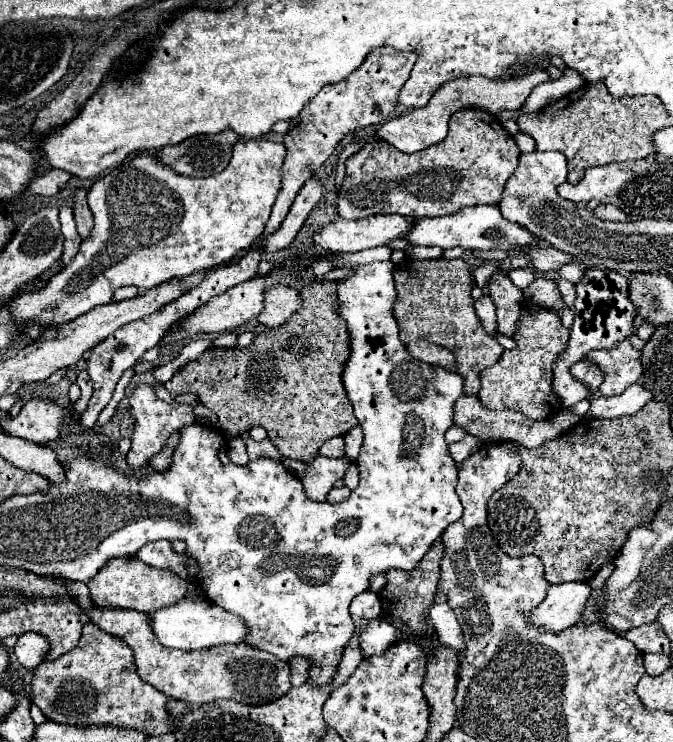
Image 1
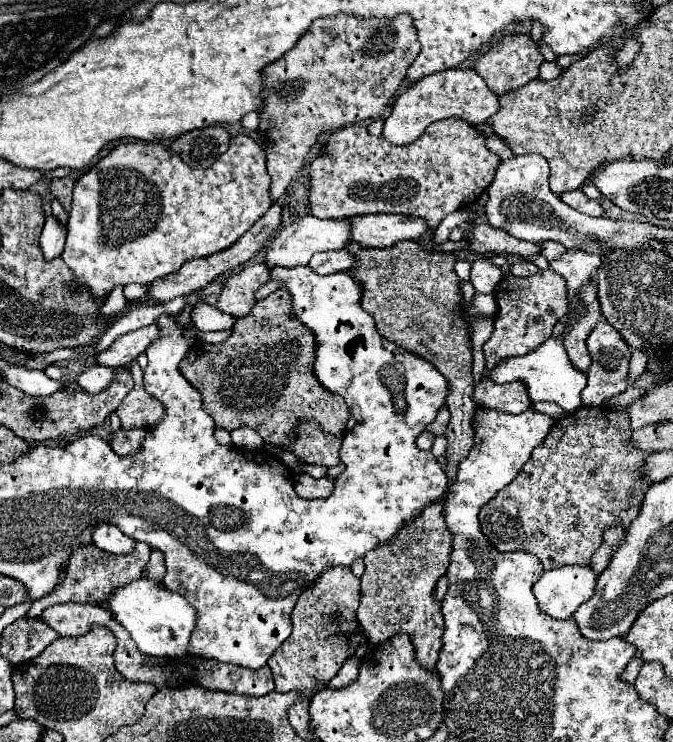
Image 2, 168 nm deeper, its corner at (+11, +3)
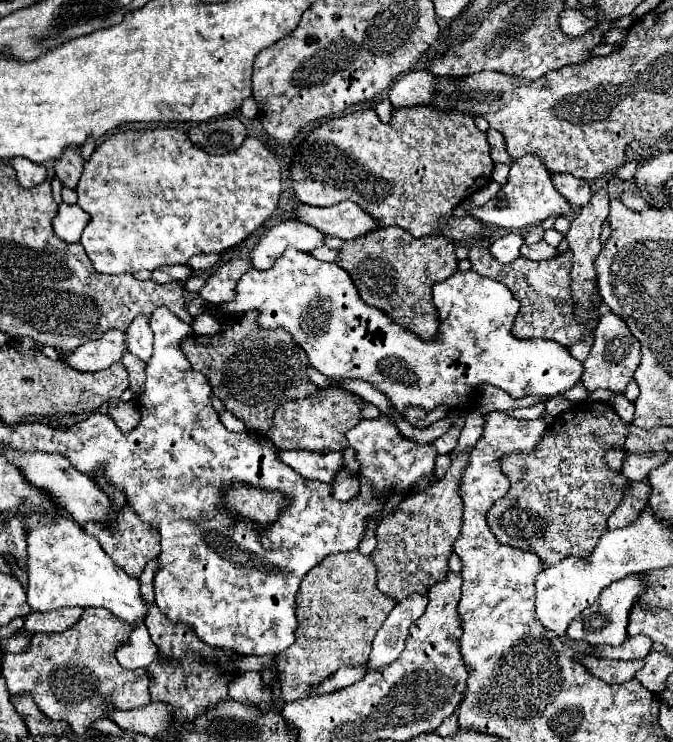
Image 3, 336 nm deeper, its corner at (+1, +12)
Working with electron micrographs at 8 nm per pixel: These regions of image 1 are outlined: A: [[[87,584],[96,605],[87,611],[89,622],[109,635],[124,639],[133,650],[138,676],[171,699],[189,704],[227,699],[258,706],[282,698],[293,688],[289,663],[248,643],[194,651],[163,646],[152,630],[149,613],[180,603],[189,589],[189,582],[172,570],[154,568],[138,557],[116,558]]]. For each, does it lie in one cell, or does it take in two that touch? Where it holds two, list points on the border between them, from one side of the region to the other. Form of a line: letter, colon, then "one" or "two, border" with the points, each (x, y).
A: two, border (96, 606), (131, 608), (148, 613)

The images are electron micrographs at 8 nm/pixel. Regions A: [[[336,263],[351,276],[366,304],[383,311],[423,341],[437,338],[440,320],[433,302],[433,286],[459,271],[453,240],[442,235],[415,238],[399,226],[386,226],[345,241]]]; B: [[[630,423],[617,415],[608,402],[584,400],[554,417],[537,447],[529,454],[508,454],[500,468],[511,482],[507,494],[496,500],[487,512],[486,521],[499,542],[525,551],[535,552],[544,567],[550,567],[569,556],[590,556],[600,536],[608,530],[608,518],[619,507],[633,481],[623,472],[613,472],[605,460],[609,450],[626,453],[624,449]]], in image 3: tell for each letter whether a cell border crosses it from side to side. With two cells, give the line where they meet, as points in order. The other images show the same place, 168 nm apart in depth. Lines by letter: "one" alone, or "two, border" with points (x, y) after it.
A: one
B: one

